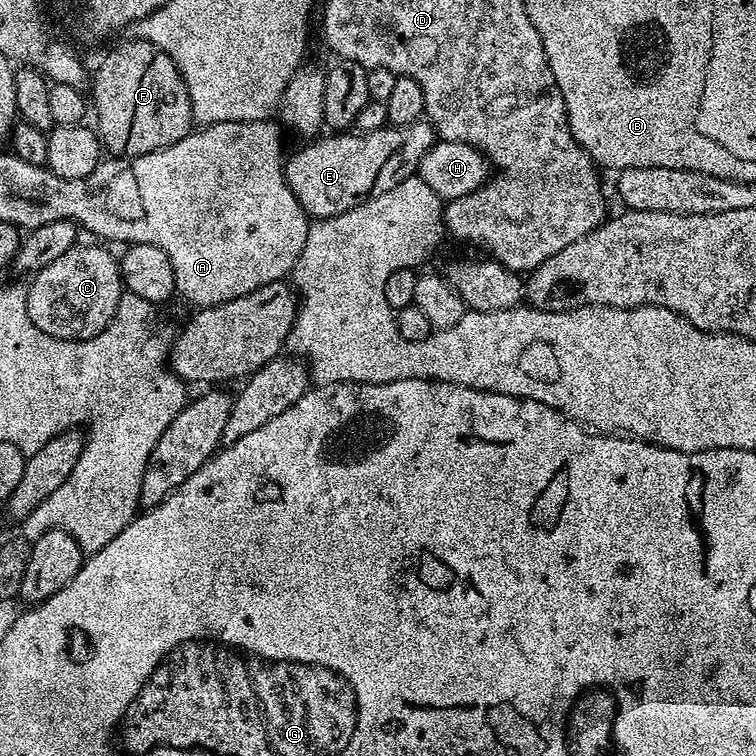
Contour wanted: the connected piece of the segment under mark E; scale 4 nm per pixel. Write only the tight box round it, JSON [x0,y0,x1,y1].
[284,118,438,220]

